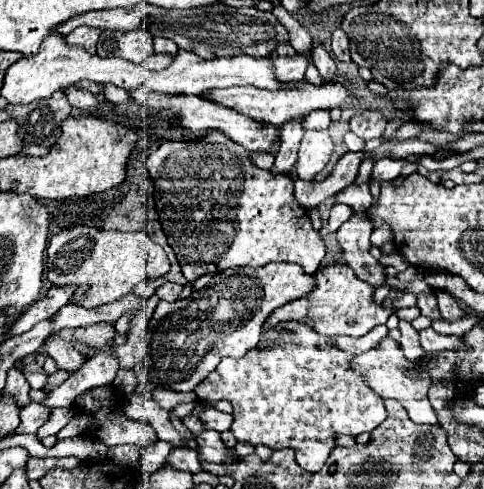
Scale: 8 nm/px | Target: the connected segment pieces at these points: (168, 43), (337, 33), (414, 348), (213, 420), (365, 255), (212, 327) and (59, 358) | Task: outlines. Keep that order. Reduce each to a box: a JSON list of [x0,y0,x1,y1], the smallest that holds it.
[[154,38,178,56],[332,28,350,62],[398,320,426,360],[198,406,232,432],[336,212,384,288],[144,262,314,392],[44,334,86,372]]

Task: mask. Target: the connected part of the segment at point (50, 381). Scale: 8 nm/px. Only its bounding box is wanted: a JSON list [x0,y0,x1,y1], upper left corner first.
[44,370,72,392]

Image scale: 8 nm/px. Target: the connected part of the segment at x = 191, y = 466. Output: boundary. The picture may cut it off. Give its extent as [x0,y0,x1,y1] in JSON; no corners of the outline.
[168,448,202,472]

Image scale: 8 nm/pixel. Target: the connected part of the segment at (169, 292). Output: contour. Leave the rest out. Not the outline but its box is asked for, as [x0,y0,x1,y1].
[156,284,182,300]

